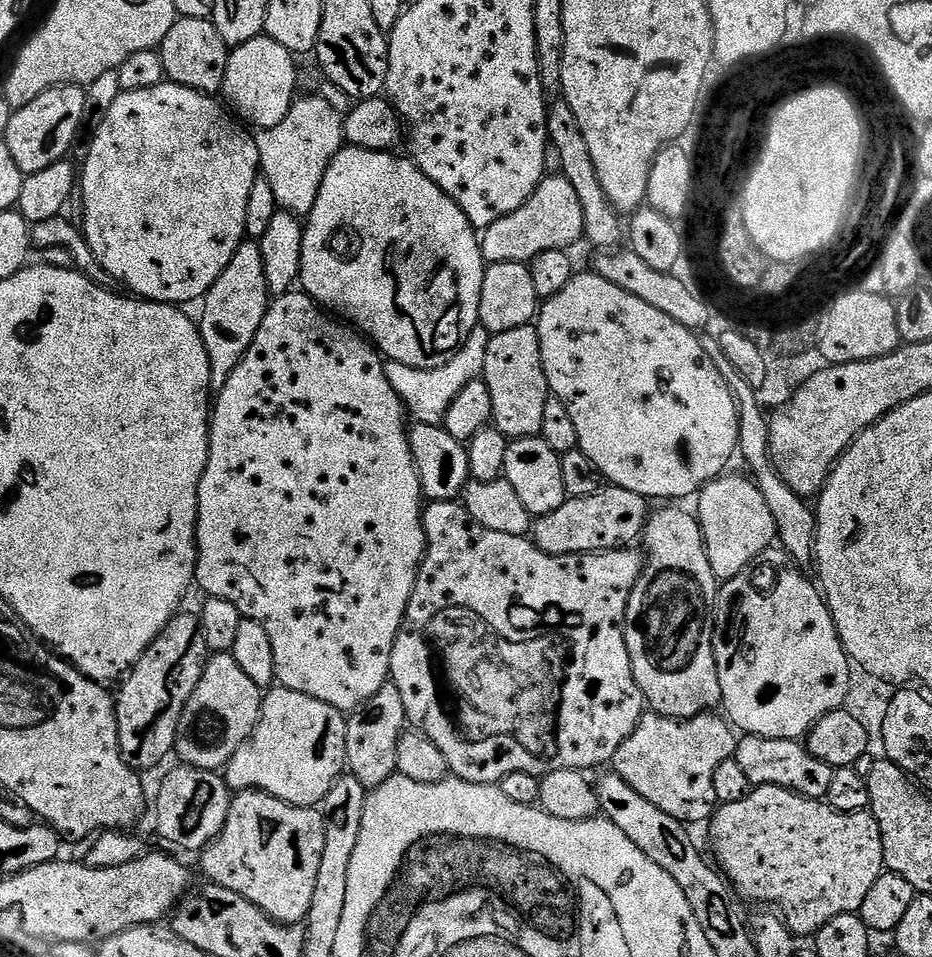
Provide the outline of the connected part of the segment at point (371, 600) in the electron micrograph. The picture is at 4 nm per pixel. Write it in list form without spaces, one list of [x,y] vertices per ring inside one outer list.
[[[293,290],[285,292],[283,296],[275,297],[269,303],[268,313],[262,318],[262,326],[258,326],[258,334],[254,334],[254,342],[248,347],[246,354],[238,362],[234,374],[230,374],[230,378],[224,383],[223,388],[219,389],[217,396],[220,397],[217,400],[215,397],[214,407],[210,412],[208,465],[200,479],[200,513],[196,519],[195,583],[198,585],[198,588],[200,584],[201,590],[208,596],[222,598],[226,602],[234,602],[234,606],[238,606],[243,619],[258,622],[262,626],[262,630],[266,630],[266,634],[270,637],[270,646],[274,646],[276,680],[283,687],[294,690],[298,694],[306,694],[310,698],[318,698],[318,702],[326,702],[342,713],[351,714],[356,709],[362,707],[367,700],[374,698],[374,694],[378,694],[378,690],[382,690],[384,684],[389,683],[394,642],[400,633],[400,627],[404,621],[404,611],[410,602],[410,594],[416,585],[416,575],[420,572],[420,564],[424,561],[424,552],[428,548],[428,539],[424,533],[422,503],[420,504],[420,500],[422,501],[420,475],[416,473],[416,463],[412,457],[412,447],[408,441],[410,428],[407,423],[404,425],[404,420],[406,421],[406,409],[404,403],[398,398],[398,394],[394,394],[394,386],[390,386],[390,378],[386,378],[385,361],[382,359],[381,353],[363,335],[357,334],[351,327],[345,326],[343,323],[340,323],[341,325],[335,324],[331,320],[331,318],[333,319],[331,315],[328,315],[328,317],[323,316],[323,314],[328,315],[322,311],[321,305],[317,304],[311,296],[305,294],[303,291]]]

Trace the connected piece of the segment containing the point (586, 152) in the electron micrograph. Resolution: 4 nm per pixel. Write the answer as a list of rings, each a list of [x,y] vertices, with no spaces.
[[[556,98],[548,108],[548,142],[558,146],[561,156],[560,172],[574,186],[578,199],[582,201],[582,218],[584,219],[584,236],[596,250],[612,250],[622,240],[621,213],[612,207],[602,190],[602,182],[598,182],[598,174],[594,170],[594,158],[590,158],[590,149],[586,146],[586,137],[582,134],[582,126],[578,126],[578,118],[574,118],[574,110],[564,99]]]

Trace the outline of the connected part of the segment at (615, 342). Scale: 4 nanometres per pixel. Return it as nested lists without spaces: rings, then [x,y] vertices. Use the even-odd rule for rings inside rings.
[[[585,270],[584,273],[573,275],[572,281],[566,286],[566,290],[562,290],[558,294],[554,294],[548,300],[543,301],[538,308],[538,319],[535,321],[534,327],[538,338],[540,339],[540,353],[542,354],[542,366],[544,367],[544,373],[548,379],[548,387],[551,395],[558,397],[561,402],[566,406],[566,410],[570,410],[570,419],[574,422],[574,427],[578,430],[578,448],[579,451],[586,454],[586,458],[590,458],[590,462],[594,462],[594,466],[598,466],[601,477],[609,485],[621,488],[622,490],[634,490],[634,494],[643,496],[649,501],[655,502],[655,500],[664,500],[660,502],[684,502],[687,496],[695,497],[699,493],[700,489],[704,485],[709,484],[711,480],[717,479],[725,471],[724,468],[731,462],[732,456],[737,455],[738,445],[740,439],[738,438],[738,426],[740,425],[740,409],[736,407],[736,400],[732,397],[732,392],[728,388],[728,383],[722,378],[717,361],[712,361],[708,357],[706,349],[700,345],[700,340],[696,337],[697,333],[693,329],[682,326],[678,322],[674,322],[674,318],[670,318],[670,314],[662,314],[662,310],[654,310],[654,306],[650,306],[650,302],[642,302],[642,298],[634,298],[634,294],[626,294],[626,290],[622,290],[618,286],[614,286],[614,282],[606,282],[606,278],[597,276],[595,272],[591,270]]]

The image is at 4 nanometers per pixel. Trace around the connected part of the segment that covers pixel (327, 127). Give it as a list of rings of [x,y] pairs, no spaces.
[[[301,95],[293,101],[282,122],[259,129],[255,137],[262,178],[270,182],[270,190],[274,190],[277,209],[307,218],[310,210],[314,210],[330,162],[346,144],[342,112],[320,96]]]

